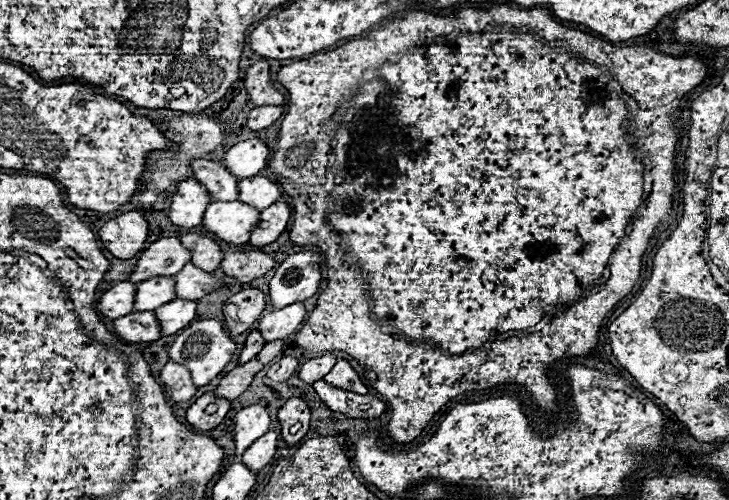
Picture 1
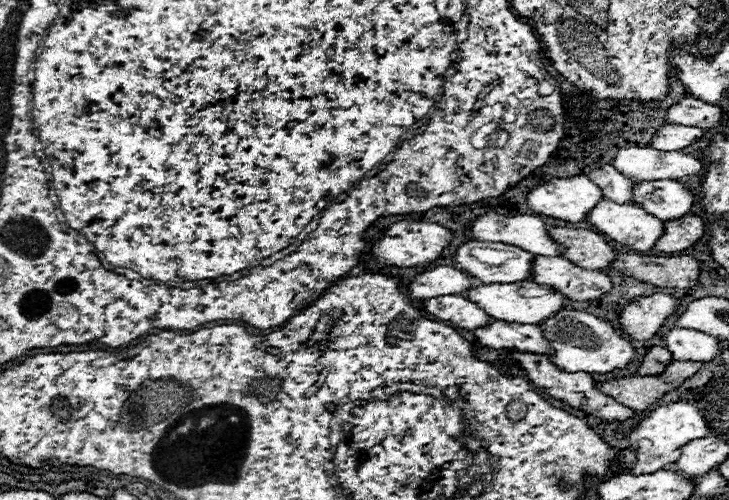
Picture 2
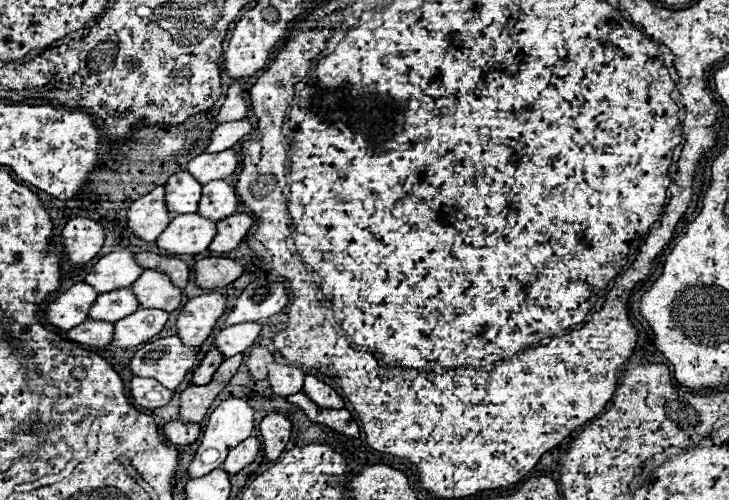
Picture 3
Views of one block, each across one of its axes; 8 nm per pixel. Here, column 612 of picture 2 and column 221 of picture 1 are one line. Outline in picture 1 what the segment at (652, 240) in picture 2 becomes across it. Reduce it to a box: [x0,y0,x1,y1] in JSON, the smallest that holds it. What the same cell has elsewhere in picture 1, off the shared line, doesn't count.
[202,200,260,244]

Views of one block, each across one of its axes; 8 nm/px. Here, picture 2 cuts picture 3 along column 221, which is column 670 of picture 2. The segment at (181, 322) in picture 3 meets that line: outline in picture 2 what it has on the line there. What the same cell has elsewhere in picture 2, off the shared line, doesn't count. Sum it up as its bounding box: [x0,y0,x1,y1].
[620,294,678,340]

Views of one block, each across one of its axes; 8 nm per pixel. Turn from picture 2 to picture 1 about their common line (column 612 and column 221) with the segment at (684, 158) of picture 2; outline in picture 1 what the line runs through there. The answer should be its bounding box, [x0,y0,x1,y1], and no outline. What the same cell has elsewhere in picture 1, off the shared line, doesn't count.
[220,138,270,178]

